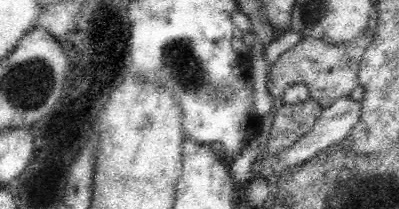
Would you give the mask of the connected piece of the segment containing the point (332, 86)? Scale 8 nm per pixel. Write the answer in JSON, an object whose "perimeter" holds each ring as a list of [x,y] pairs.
{"perimeter":[[[372,25],[366,28],[362,35],[346,43],[334,44],[330,41],[313,37],[304,37],[298,44],[282,53],[269,66],[267,87],[274,100],[281,101],[286,88],[292,85],[306,85],[309,98],[315,100],[322,108],[330,106],[340,97],[349,94],[359,85],[359,66],[362,55],[372,43],[375,30]]]}

